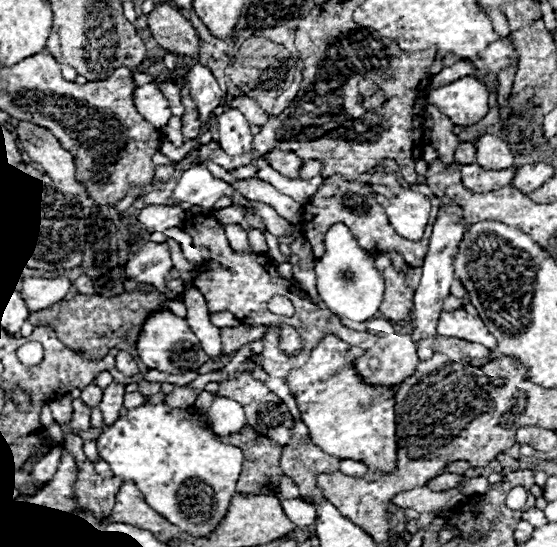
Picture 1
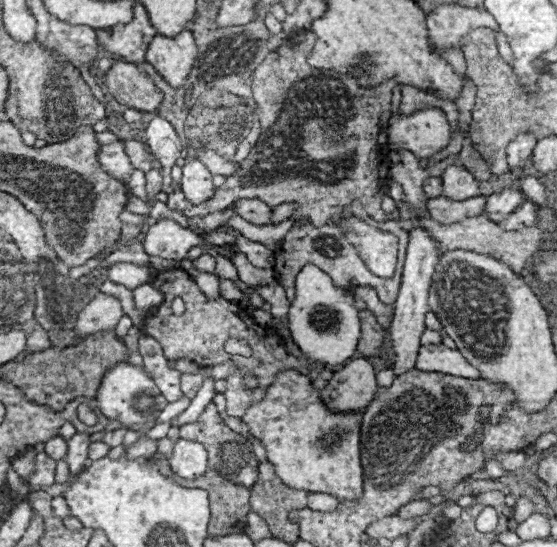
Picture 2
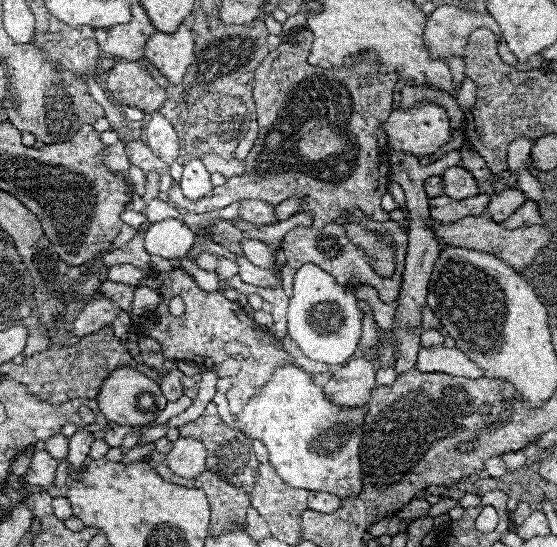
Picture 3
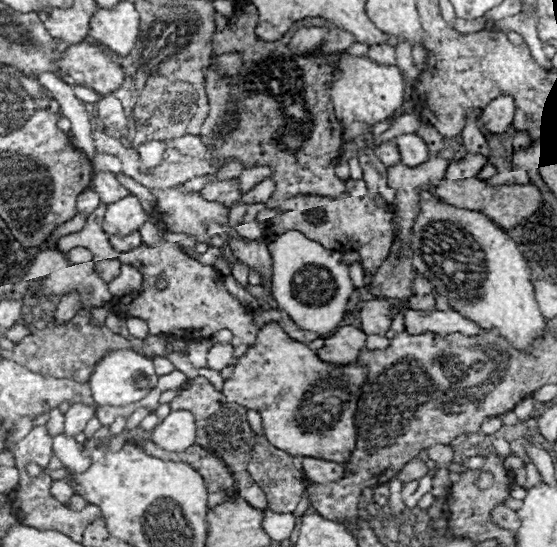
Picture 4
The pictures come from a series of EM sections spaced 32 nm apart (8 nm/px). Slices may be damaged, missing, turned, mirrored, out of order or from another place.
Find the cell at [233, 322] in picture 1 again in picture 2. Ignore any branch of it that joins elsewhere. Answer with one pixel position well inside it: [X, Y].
[185, 366]

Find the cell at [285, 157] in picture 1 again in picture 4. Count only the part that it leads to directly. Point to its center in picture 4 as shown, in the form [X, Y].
[226, 191]

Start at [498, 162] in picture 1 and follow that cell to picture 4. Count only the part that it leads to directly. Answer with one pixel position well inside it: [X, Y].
[414, 151]

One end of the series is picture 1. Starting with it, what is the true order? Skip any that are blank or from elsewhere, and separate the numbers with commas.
1, 2, 3, 4

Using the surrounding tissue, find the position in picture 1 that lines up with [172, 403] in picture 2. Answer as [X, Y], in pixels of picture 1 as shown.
[212, 357]

